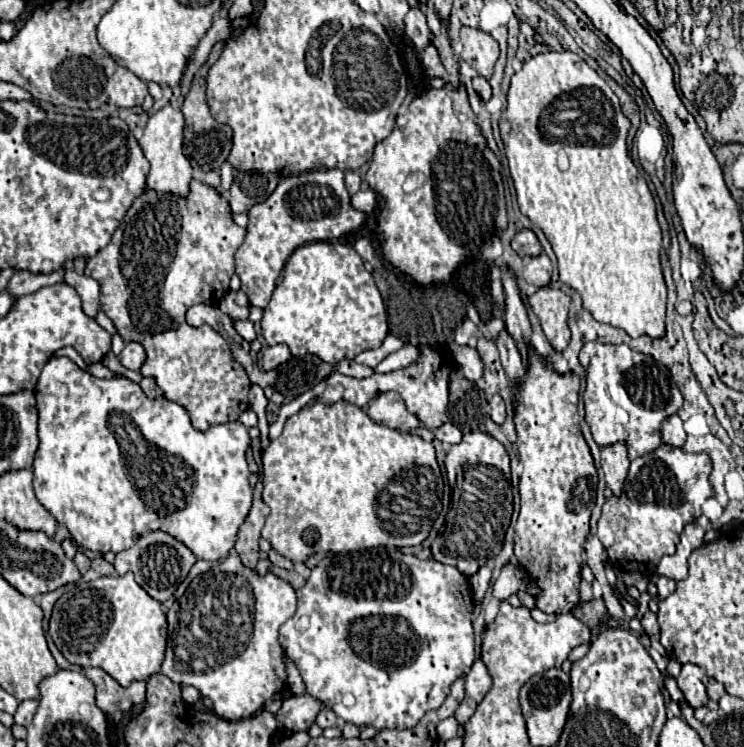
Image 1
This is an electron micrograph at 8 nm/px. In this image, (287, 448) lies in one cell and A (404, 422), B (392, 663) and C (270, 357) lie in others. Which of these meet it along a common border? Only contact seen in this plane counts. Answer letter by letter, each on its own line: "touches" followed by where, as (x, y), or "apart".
A: touches (384, 425)
B: touches (359, 549)
C: apart

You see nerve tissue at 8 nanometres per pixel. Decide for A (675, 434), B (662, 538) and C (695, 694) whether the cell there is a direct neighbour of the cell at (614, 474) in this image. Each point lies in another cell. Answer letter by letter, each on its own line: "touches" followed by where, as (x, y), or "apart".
A: apart
B: touches (624, 481)
C: apart

